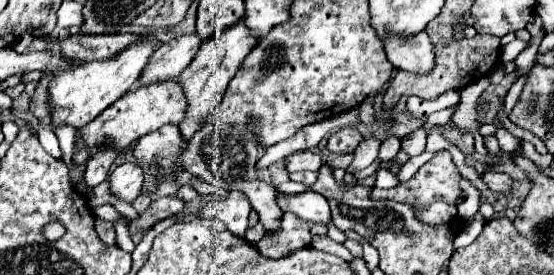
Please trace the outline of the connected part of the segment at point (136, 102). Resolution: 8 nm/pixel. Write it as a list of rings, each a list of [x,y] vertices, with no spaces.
[[[178,79],[156,81],[154,85],[142,85],[122,95],[114,105],[106,109],[106,113],[102,113],[102,117],[96,117],[94,121],[90,121],[90,125],[84,125],[80,133],[90,149],[100,143],[112,143],[122,151],[142,135],[160,129],[164,123],[178,125],[182,119],[186,119],[186,97],[182,93],[182,85],[178,85]]]

